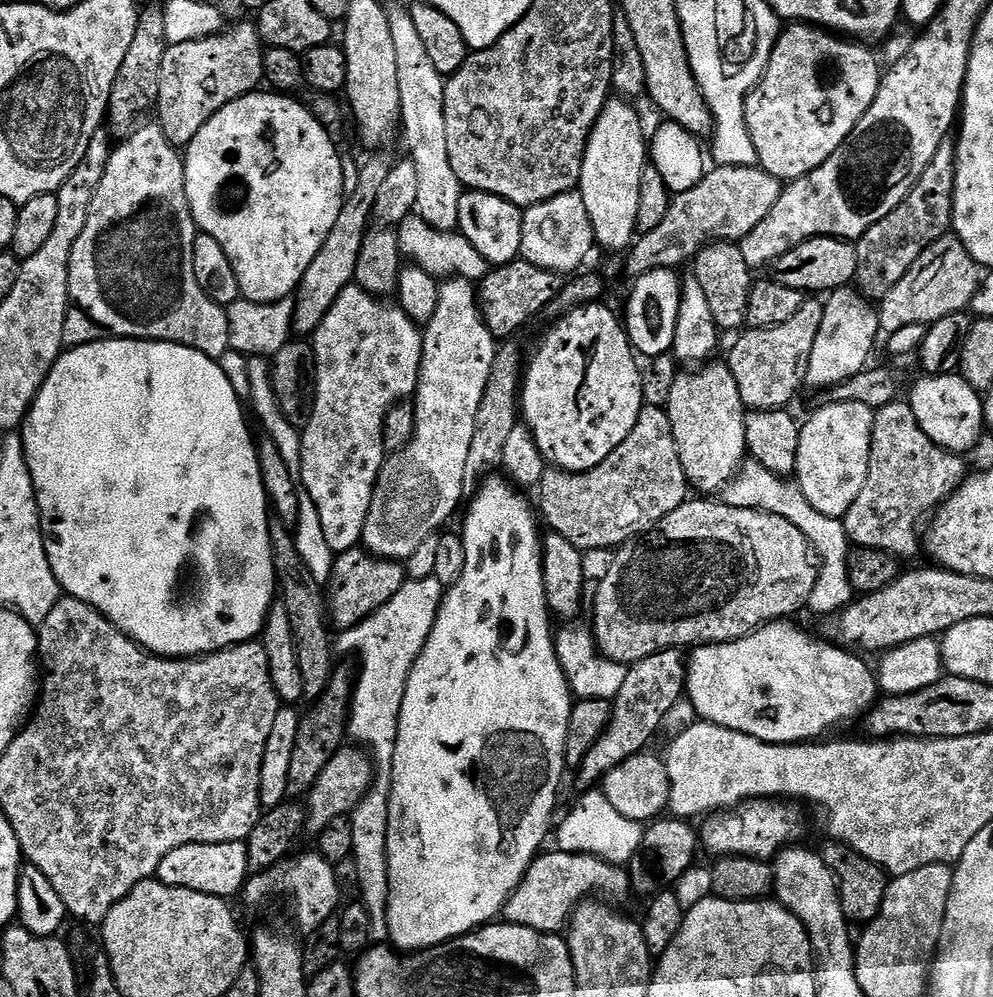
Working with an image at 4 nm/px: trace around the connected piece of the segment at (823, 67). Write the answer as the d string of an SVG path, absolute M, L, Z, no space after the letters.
M799 22L785 27L777 35L764 74L758 86L747 93L743 107L744 121L756 151L756 159L764 171L777 176L781 182L797 180L822 166L822 162L826 162L826 158L830 158L830 154L834 154L834 150L846 142L854 126L858 126L866 110L870 110L880 89L882 67L876 61L875 54L860 44L863 43L841 38L819 26Z

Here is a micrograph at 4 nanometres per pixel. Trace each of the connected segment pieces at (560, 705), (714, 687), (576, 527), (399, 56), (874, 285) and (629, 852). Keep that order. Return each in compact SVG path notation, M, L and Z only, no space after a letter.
M489 475L471 497L472 505L464 516L464 529L462 529L466 566L462 566L462 574L444 593L444 600L440 604L436 621L430 630L430 638L426 638L426 646L422 646L410 670L410 678L406 682L406 694L402 698L398 734L390 765L392 789L387 789L386 792L388 798L388 825L386 826L388 940L397 949L433 948L444 944L447 940L467 936L469 932L475 932L476 929L493 923L503 913L505 902L515 892L532 861L541 855L545 847L544 839L547 836L549 839L550 829L553 827L552 815L556 812L556 791L560 788L560 779L563 778L564 772L566 773L564 751L574 697L572 689L568 687L568 679L564 677L564 671L556 657L554 628L548 625L550 609L548 595L544 589L542 531L540 532L541 525L538 523L538 512L533 501L531 504L524 497L527 495L523 491L513 487L503 475L500 475L501 477L496 475Z
M773 622L766 624L762 628L751 632L749 636L743 636L741 640L731 640L725 644L702 644L691 649L686 660L688 669L688 679L686 681L686 700L692 703L692 708L697 712L701 721L709 724L716 724L719 728L729 728L735 732L741 732L747 736L758 738L767 744L798 744L801 742L816 742L821 739L823 732L828 732L831 728L836 728L839 724L844 724L847 720L852 720L855 716L863 717L868 709L876 703L878 699L878 676L875 671L868 669L868 664L855 651L844 646L837 646L835 643L823 644L820 640L815 640L808 632L803 632L800 628L795 628L792 622Z
M645 406L640 412L638 422L634 422L634 430L630 430L627 438L601 464L594 466L589 472L545 471L538 485L539 492L538 512L543 523L548 523L547 527L551 531L562 534L566 542L581 550L612 547L615 549L647 533L648 529L660 523L663 516L678 510L678 506L682 506L690 496L690 485L680 461L678 446L674 442L667 411L664 408Z
M388 4L390 39L394 42L394 66L398 68L398 94L400 95L400 123L407 155L414 162L418 174L418 198L415 211L430 226L440 232L452 232L459 225L458 206L462 185L454 166L450 166L450 154L446 154L446 118L444 117L445 77L434 70L430 58L414 26L414 18L407 7Z
M945 138L942 146L938 146L938 154L930 158L930 166L922 170L922 178L918 178L916 185L906 194L906 198L882 222L870 226L866 234L855 241L856 253L858 254L858 270L856 271L855 287L863 296L870 301L879 302L884 299L890 290L918 262L918 258L931 244L949 235L952 228L952 207L954 206L954 190L956 189L956 146L951 139Z
M588 790L584 797L568 812L568 817L559 824L554 832L555 847L562 852L573 852L579 856L597 856L599 860L613 866L631 865L644 843L645 825L639 820L622 818L614 806L604 796L603 791Z

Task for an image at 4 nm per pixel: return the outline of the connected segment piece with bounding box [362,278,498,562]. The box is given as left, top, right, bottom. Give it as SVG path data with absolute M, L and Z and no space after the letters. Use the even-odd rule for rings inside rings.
M448 278L439 285L438 304L424 334L424 353L420 367L420 385L416 388L414 407L416 425L414 434L405 448L393 452L385 459L382 470L372 490L372 501L364 523L362 544L373 556L384 560L408 561L426 542L437 535L439 529L456 512L460 498L465 497L464 474L466 458L470 455L470 441L474 438L474 418L478 418L478 406L482 406L482 394L494 366L498 341L485 326L480 314L478 292L473 281Z

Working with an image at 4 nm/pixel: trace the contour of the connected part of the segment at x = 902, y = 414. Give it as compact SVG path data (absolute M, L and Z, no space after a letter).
M895 402L877 409L872 418L872 449L866 486L862 486L862 494L854 498L854 506L850 506L848 513L842 517L851 543L857 548L872 548L895 558L918 555L922 552L922 529L926 521L966 479L964 460L963 455L939 448L924 433L922 426L918 426L918 418L914 418L911 403Z

